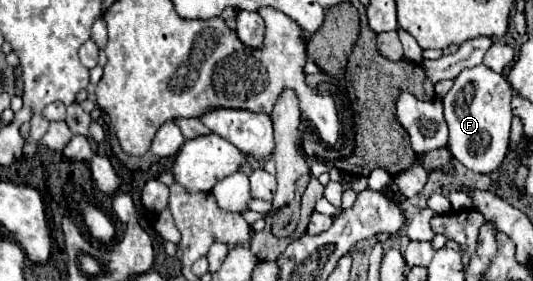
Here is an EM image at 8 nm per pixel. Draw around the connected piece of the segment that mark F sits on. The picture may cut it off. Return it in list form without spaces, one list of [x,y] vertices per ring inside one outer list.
[[[487,65],[463,69],[451,91],[443,97],[445,119],[449,125],[449,149],[457,161],[475,173],[495,171],[509,149],[509,129],[513,121],[511,113],[513,89],[503,73],[495,73]]]

